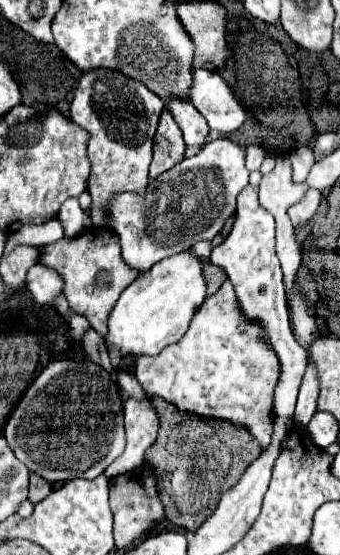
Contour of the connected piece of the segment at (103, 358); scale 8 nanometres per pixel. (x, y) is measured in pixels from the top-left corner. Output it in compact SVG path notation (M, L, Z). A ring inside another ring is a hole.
M90 329L88 337L84 337L84 341L82 341L82 347L84 347L86 357L92 363L96 363L102 369L106 369L108 373L112 373L112 363L110 363L110 357L108 357L108 349L104 349L104 339L100 337L100 333Z

